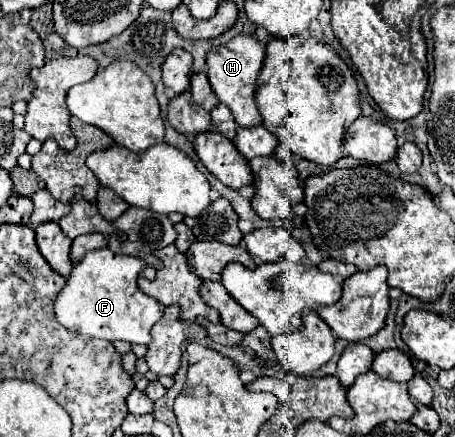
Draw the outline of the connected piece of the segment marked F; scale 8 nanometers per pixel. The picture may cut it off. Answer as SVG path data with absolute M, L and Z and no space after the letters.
M97 248L97 250L87 252L83 256L83 260L73 266L65 288L59 292L59 296L55 300L55 316L57 316L57 320L65 328L71 328L73 332L79 332L83 336L103 338L103 340L109 340L109 342L125 340L125 342L131 342L131 344L147 344L151 340L149 332L151 332L153 324L163 316L163 310L161 310L161 304L157 300L151 300L151 296L145 296L137 288L137 276L145 271L148 271L146 276L149 277L151 273L149 271L156 270L147 266L139 258L115 254L109 248Z

